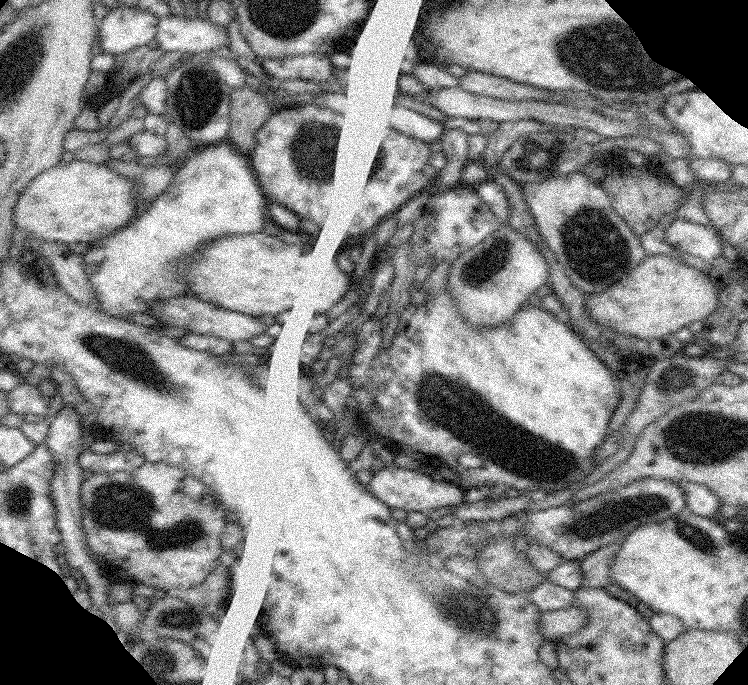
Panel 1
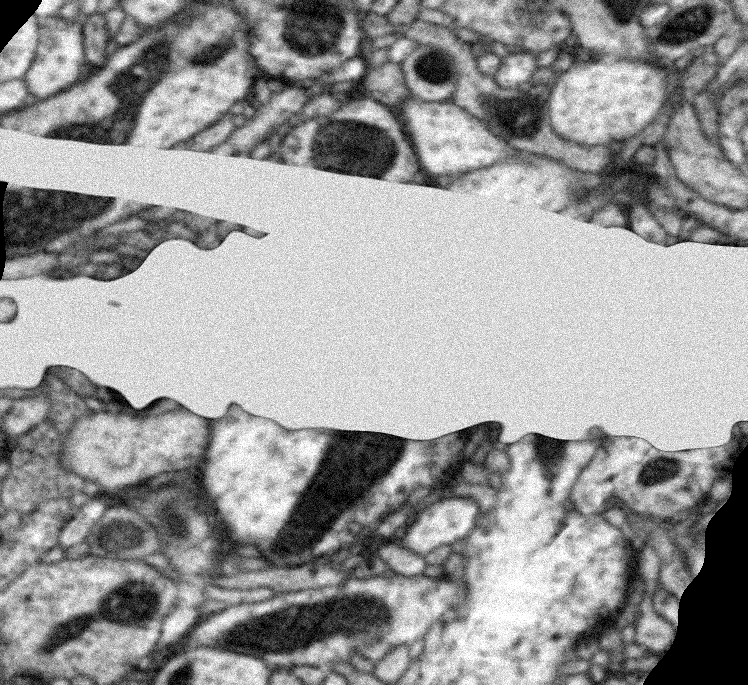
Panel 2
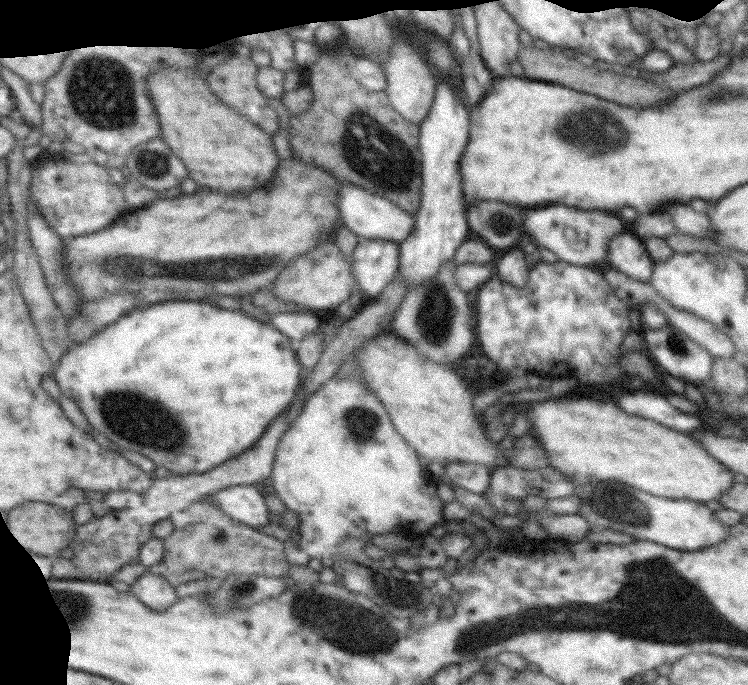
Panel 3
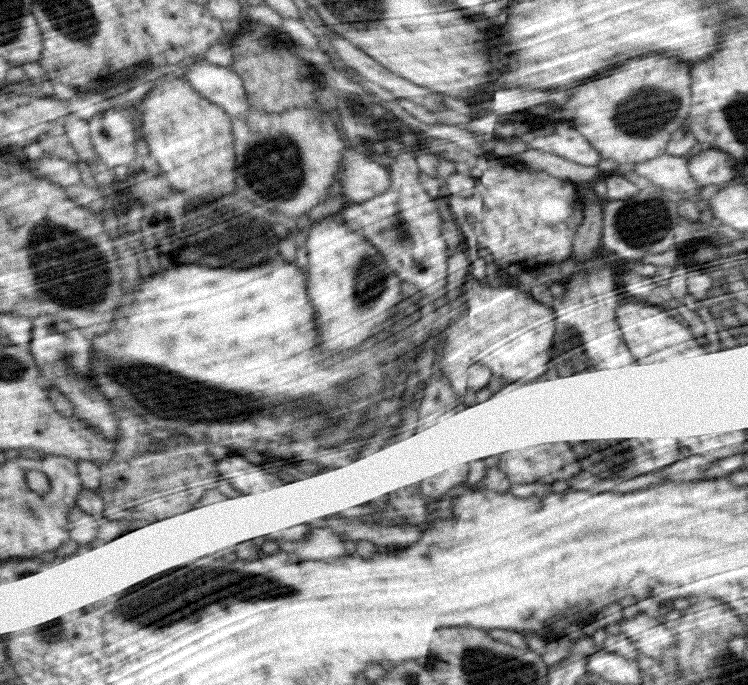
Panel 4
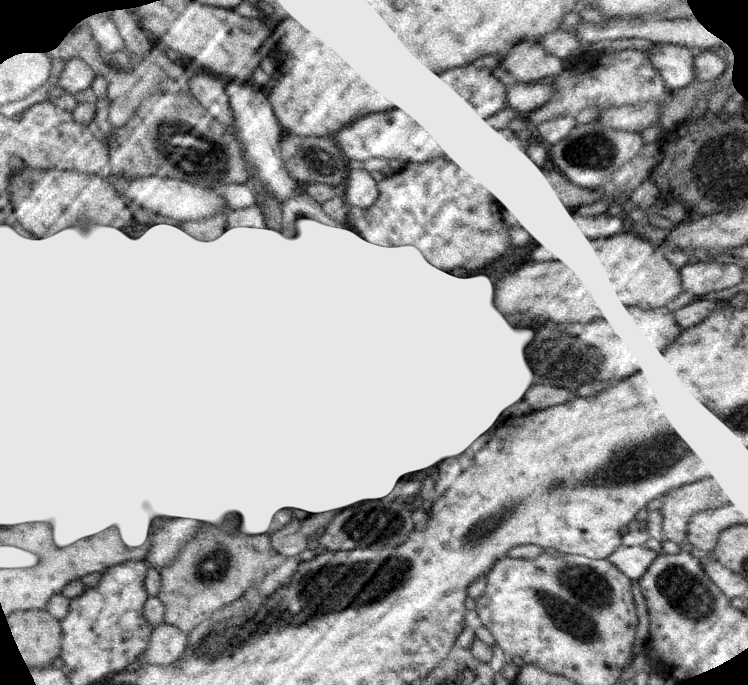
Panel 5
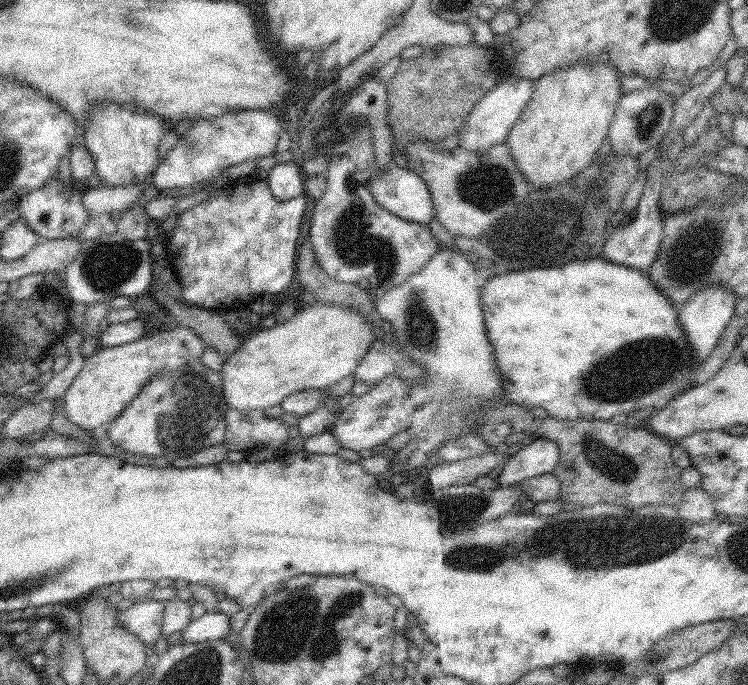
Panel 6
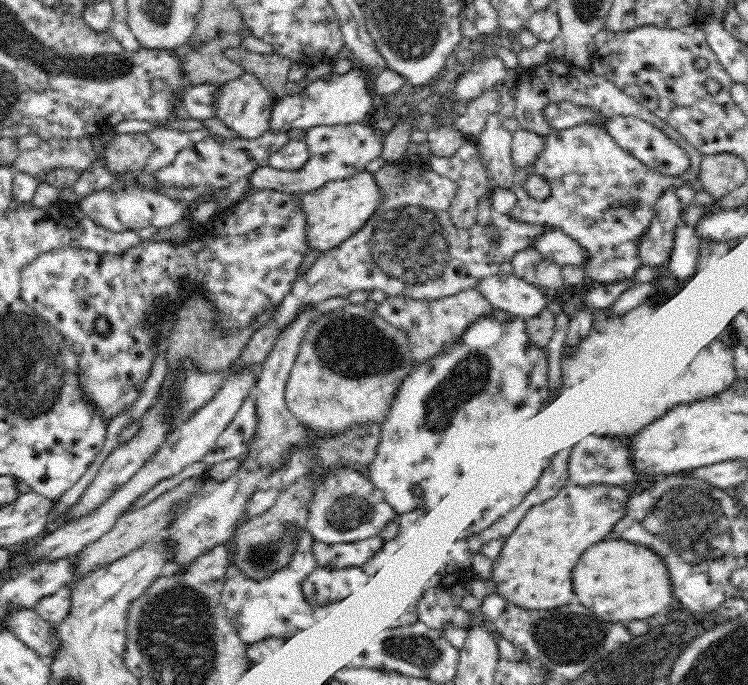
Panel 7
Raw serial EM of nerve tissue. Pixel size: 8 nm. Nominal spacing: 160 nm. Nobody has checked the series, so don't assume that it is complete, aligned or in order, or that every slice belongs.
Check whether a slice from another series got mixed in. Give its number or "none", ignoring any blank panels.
7

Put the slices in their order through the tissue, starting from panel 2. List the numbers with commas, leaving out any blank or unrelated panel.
2, 1, 4, 6, 5, 3

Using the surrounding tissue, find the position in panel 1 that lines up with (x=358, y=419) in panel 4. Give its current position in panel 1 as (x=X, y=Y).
(x=414, y=390)

